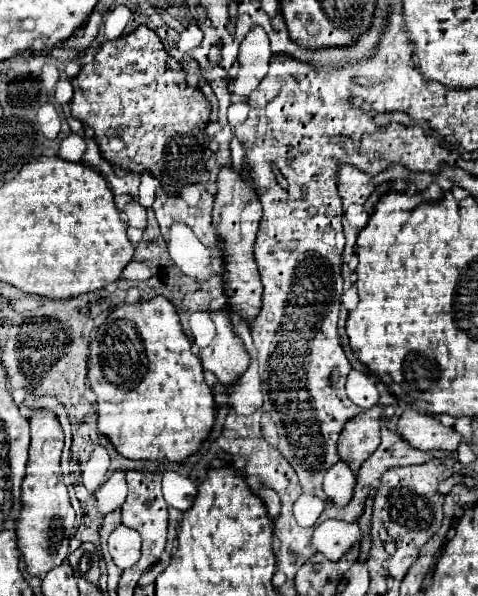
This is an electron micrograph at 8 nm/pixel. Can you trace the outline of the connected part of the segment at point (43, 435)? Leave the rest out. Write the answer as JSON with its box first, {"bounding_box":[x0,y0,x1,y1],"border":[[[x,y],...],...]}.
{"bounding_box":[17,411,75,577],"border":[[[33,411],[31,417],[31,449],[27,475],[23,479],[21,513],[17,517],[17,543],[27,563],[27,571],[35,577],[45,577],[53,567],[61,565],[69,555],[69,539],[75,521],[69,493],[61,475],[61,451],[63,451],[63,429],[57,417],[49,411]]]}

